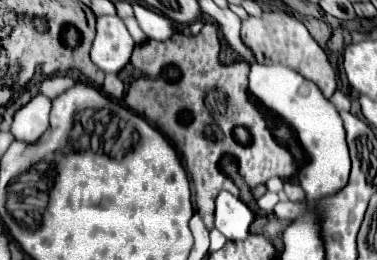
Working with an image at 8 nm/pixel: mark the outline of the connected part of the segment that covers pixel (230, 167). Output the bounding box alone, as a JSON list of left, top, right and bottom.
[124,24,296,226]

